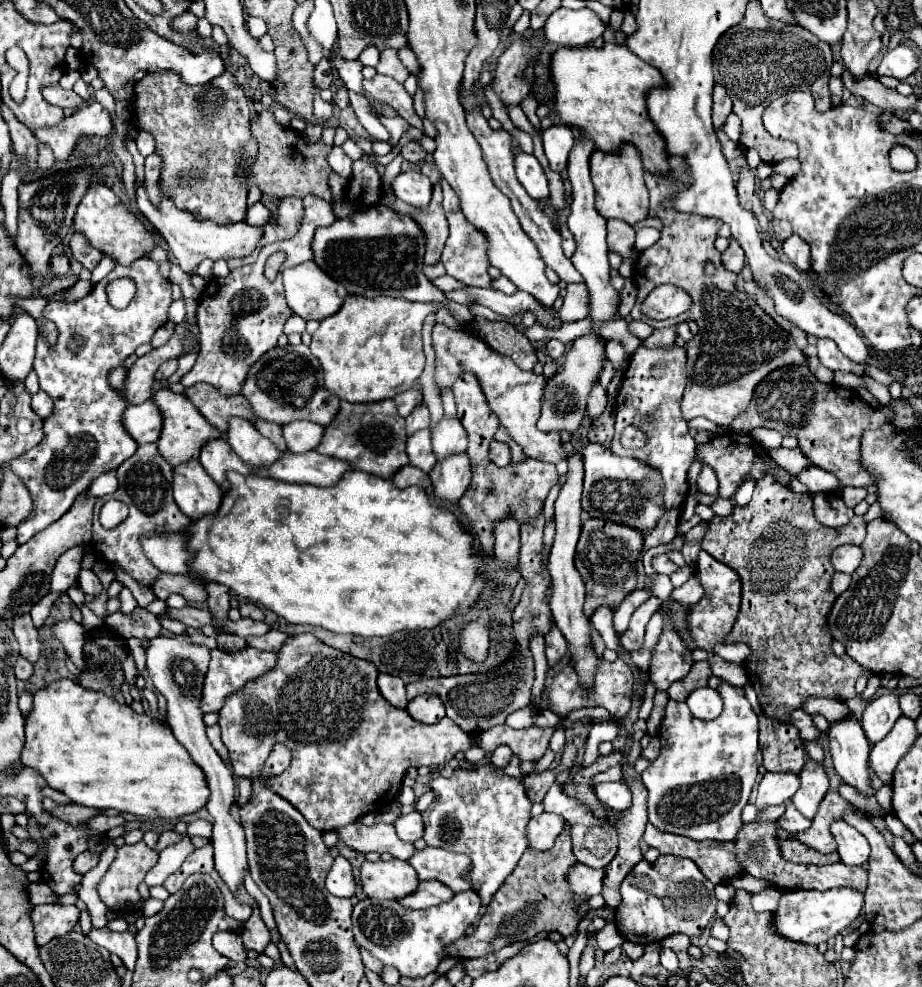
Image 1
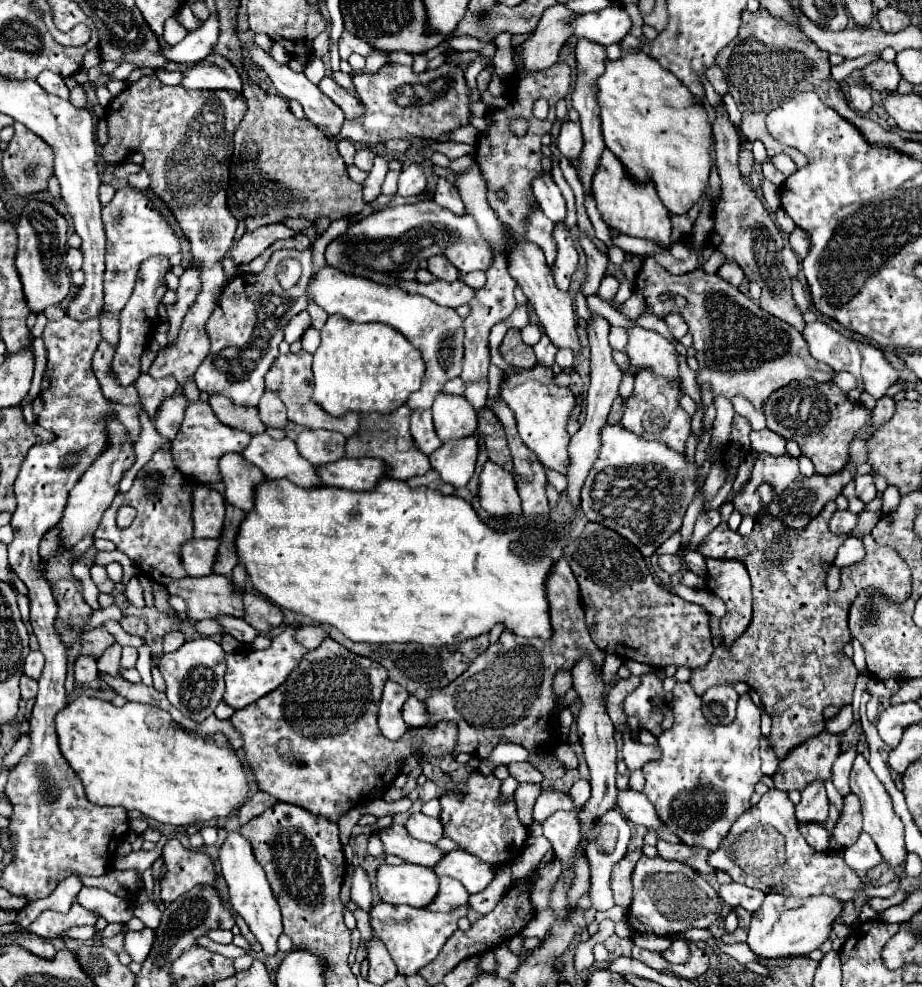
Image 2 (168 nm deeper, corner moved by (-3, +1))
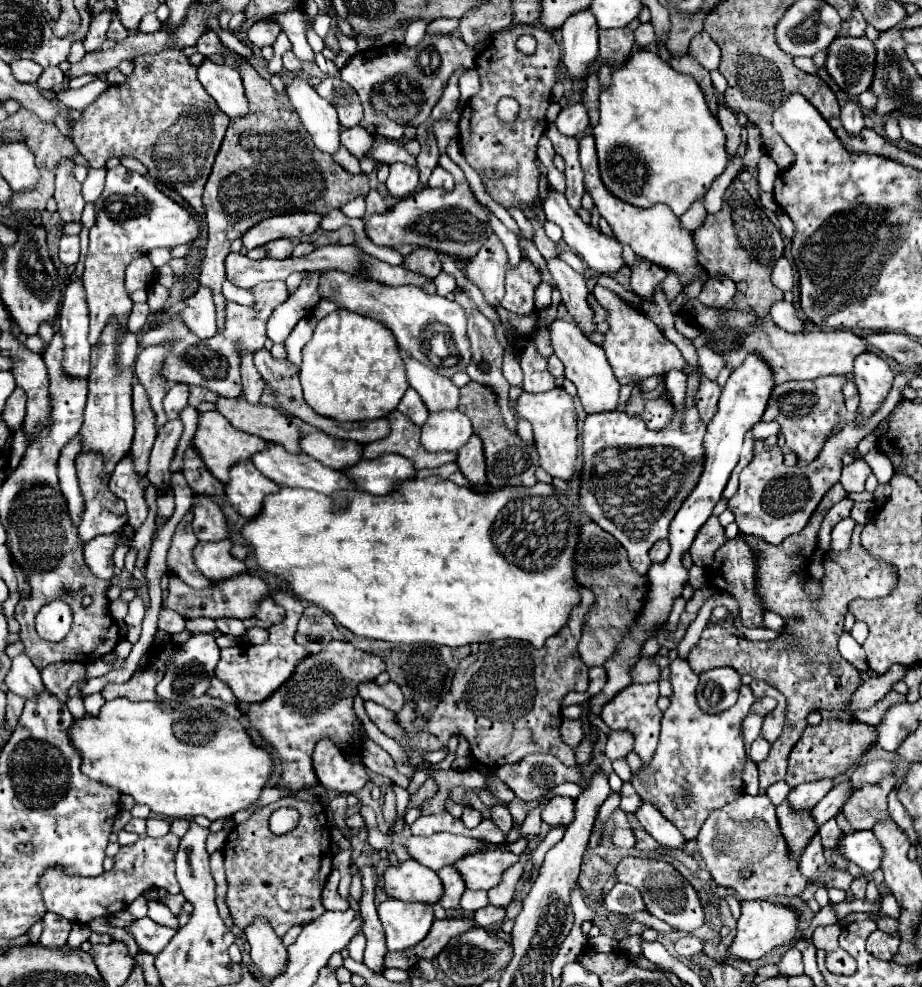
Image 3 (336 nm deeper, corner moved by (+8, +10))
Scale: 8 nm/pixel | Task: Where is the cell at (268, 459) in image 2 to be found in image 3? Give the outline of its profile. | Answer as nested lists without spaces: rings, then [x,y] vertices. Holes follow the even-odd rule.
[[[268,444],[268,448],[260,454],[256,454],[252,458],[252,464],[272,482],[276,482],[278,486],[288,486],[288,488],[304,488],[304,490],[314,490],[320,494],[334,494],[338,490],[356,490],[356,484],[344,476],[344,472],[332,470],[328,466],[324,466],[322,462],[316,462],[314,458],[310,458],[308,454],[300,454],[300,456],[292,456],[290,452],[286,452],[284,448],[280,448],[278,444]]]

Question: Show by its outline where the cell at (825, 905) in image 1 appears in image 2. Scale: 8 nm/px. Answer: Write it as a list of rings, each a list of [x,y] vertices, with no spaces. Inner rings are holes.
[[[769,893],[761,909],[753,913],[747,945],[751,947],[751,951],[755,951],[755,955],[767,959],[809,955],[829,939],[833,923],[839,919],[841,911],[843,911],[843,901],[831,895],[801,899],[801,897],[785,897],[779,893]]]

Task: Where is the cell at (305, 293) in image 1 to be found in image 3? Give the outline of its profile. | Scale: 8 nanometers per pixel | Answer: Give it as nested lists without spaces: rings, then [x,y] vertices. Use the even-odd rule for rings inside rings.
[[[340,270],[324,272],[324,276],[320,280],[320,294],[326,300],[336,300],[336,304],[342,304],[342,306],[346,306],[352,312],[370,316],[370,318],[382,322],[384,326],[388,326],[392,330],[392,334],[396,336],[396,342],[398,342],[400,348],[404,348],[416,360],[420,360],[422,364],[426,364],[426,366],[430,366],[434,370],[442,372],[446,368],[444,366],[434,366],[428,360],[428,356],[422,352],[422,332],[432,322],[440,322],[444,326],[448,326],[448,330],[452,334],[452,340],[454,340],[456,350],[458,350],[458,362],[454,364],[454,374],[466,370],[466,366],[472,360],[470,340],[468,340],[468,334],[466,334],[466,312],[464,312],[464,308],[458,302],[450,302],[450,300],[446,300],[446,298],[442,298],[438,294],[426,294],[418,286],[398,286],[398,288],[392,288],[392,286],[384,286],[380,282],[360,280],[356,276],[344,274]]]

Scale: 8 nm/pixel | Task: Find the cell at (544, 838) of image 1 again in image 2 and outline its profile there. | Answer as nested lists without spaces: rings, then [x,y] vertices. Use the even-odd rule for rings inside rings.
[[[553,813],[543,823],[543,835],[551,841],[555,855],[561,861],[562,870],[573,871],[571,887],[567,889],[569,905],[577,905],[583,895],[589,893],[589,865],[585,855],[577,849],[581,841],[581,827],[575,813]]]

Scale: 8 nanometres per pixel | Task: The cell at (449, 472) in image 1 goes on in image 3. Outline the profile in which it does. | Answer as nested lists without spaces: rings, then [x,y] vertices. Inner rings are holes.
[[[460,410],[432,412],[422,426],[422,444],[428,452],[458,452],[472,436],[472,424]]]

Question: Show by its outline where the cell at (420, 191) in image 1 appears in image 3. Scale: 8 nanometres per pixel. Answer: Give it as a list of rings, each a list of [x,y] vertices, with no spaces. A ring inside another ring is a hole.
[[[396,162],[390,166],[390,176],[386,180],[386,188],[394,198],[412,196],[418,190],[418,172],[414,166],[406,166]]]

